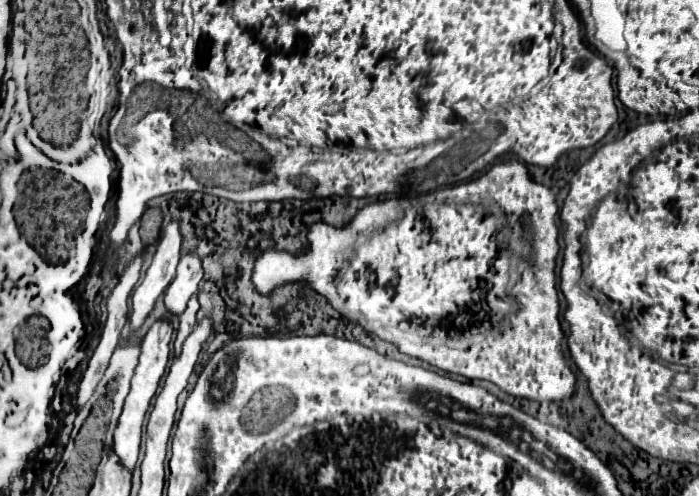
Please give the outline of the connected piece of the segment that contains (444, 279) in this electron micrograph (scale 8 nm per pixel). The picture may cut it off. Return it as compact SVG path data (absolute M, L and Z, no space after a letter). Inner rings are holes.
M506 159L492 165L478 179L438 189L418 199L394 197L366 205L348 225L334 227L328 223L314 223L306 235L308 249L300 255L280 251L274 247L264 249L254 263L252 285L254 289L270 297L276 289L288 283L304 283L342 313L352 323L362 325L364 331L398 347L400 353L426 361L448 373L464 375L468 379L484 379L496 383L502 391L524 397L530 401L566 401L576 393L578 377L570 369L562 343L564 331L560 325L560 301L556 291L556 257L558 245L558 205L554 191L548 185L536 183L524 161ZM516 249L538 251L538 271L530 273L530 263L522 263L524 277L516 283L514 293L520 303L518 313L512 315L512 323L504 329L504 335L486 335L480 343L470 349L456 349L448 345L448 331L462 329L472 323L472 303L476 305L482 297L494 295L498 301L492 311L508 315L512 313L512 297L506 291L510 283L512 259Z

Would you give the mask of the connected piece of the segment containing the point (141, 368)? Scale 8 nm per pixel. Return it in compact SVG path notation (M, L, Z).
M158 319L146 333L144 337L144 343L142 343L142 355L140 355L140 363L136 367L136 373L132 377L132 387L130 387L130 393L126 397L126 403L124 403L124 411L120 415L120 421L118 421L118 427L114 431L114 451L116 455L120 457L120 463L126 463L128 469L134 469L134 463L138 459L138 449L140 449L140 441L142 441L142 427L144 427L144 417L146 417L146 411L150 407L150 401L158 389L158 383L164 375L164 369L166 369L166 363L168 363L168 345L170 345L170 339L172 339L172 323L168 319Z

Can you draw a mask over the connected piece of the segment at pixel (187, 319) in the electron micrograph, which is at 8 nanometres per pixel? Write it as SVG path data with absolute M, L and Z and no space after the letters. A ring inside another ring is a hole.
M194 293L188 301L188 307L186 311L180 315L180 329L178 329L178 335L176 335L176 341L174 341L174 349L176 349L176 355L180 353L180 347L182 347L182 341L192 333L194 325L196 325L196 313L200 309L200 303L198 303L198 293Z

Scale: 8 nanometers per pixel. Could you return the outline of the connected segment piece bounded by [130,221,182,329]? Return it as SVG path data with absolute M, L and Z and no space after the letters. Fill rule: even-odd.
M170 221L162 229L152 265L148 267L144 281L132 293L132 315L130 315L132 329L138 329L144 323L156 299L164 293L164 289L174 279L180 261L180 243L182 243L180 221Z

